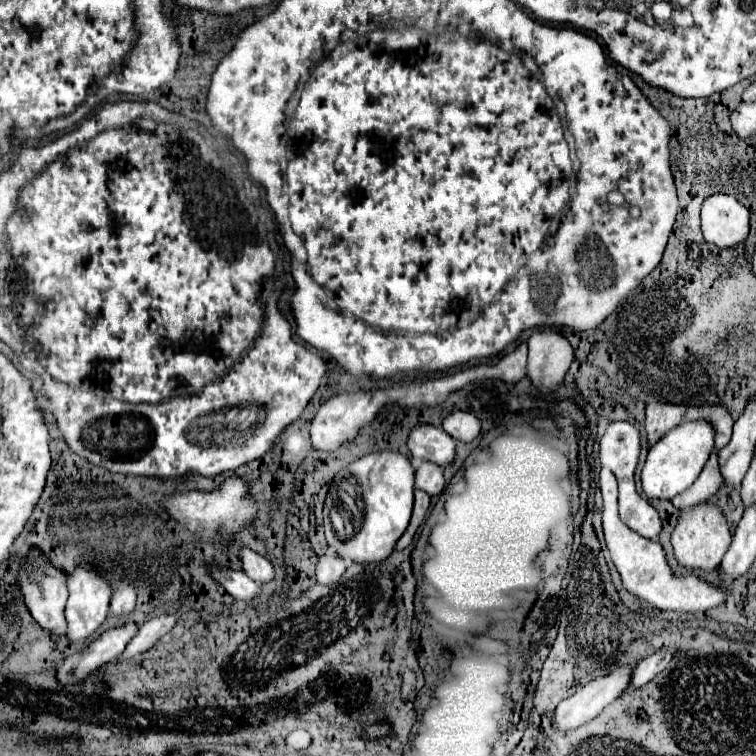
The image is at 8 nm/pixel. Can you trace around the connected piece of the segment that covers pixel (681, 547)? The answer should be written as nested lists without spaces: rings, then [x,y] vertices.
[[[711,502],[683,508],[683,512],[679,512],[677,526],[671,534],[671,544],[675,550],[675,558],[679,560],[681,566],[693,568],[693,570],[707,570],[707,572],[715,570],[721,564],[721,558],[731,544],[729,524],[727,524],[723,512]]]

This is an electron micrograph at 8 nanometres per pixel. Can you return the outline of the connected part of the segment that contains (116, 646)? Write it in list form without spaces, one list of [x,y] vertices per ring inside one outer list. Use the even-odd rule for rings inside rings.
[[[127,622],[123,626],[105,630],[95,640],[91,640],[85,650],[67,656],[65,664],[59,668],[59,682],[61,684],[81,682],[97,668],[105,666],[109,660],[117,660],[119,654],[123,654],[127,642],[139,632],[139,626],[141,624],[137,622]]]

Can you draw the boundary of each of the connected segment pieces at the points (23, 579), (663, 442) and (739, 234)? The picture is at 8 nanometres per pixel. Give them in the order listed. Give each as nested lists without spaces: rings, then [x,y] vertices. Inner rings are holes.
[[[29,564],[17,574],[17,584],[25,598],[25,604],[35,622],[53,634],[65,634],[65,602],[67,602],[67,576],[53,564],[33,566]]]
[[[709,420],[681,422],[679,426],[675,426],[675,430],[669,430],[655,446],[649,448],[645,466],[641,470],[645,494],[651,498],[671,500],[679,492],[687,490],[697,480],[713,446],[715,446],[715,426]]]
[[[713,194],[703,202],[701,228],[707,242],[735,248],[749,236],[749,210],[733,196]]]

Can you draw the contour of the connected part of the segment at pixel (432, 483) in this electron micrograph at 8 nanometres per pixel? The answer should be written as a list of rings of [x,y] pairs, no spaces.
[[[423,462],[415,474],[415,488],[425,490],[431,496],[437,496],[437,494],[441,494],[443,486],[445,486],[443,470],[439,466],[435,466],[433,462]]]

